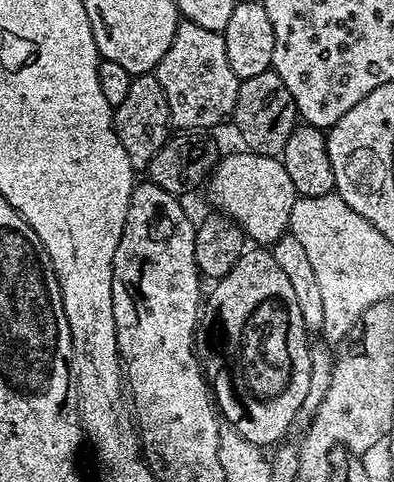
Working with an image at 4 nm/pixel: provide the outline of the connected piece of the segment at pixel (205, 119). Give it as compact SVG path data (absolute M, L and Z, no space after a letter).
M183 19L177 25L169 53L161 57L153 73L161 89L165 89L165 101L171 114L170 126L180 132L195 133L200 130L198 127L215 127L235 110L241 80L229 65L221 31L205 29Z

